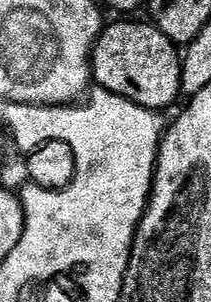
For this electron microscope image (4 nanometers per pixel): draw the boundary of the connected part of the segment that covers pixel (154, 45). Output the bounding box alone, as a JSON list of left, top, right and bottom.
[91,21,182,112]

